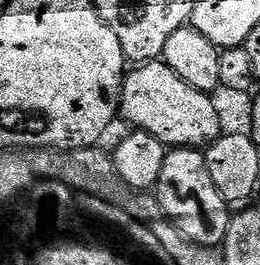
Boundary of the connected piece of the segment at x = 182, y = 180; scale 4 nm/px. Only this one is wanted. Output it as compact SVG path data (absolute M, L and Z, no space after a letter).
M193 147L168 150L161 177L157 184L157 198L164 215L189 241L202 247L218 248L227 236L232 212L221 193L209 177L209 165L205 165L203 151Z

